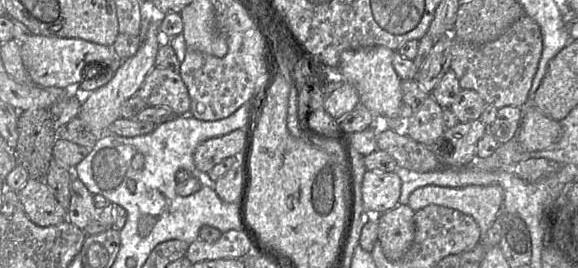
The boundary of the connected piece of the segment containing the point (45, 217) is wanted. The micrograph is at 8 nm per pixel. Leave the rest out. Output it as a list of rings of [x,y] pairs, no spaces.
[[[30,177],[17,191],[28,218],[38,226],[57,225],[67,220],[65,210],[43,179]]]

